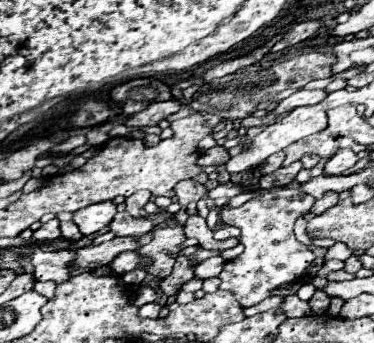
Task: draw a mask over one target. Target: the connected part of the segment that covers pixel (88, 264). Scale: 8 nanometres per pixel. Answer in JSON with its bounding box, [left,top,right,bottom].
[74,236,140,268]

